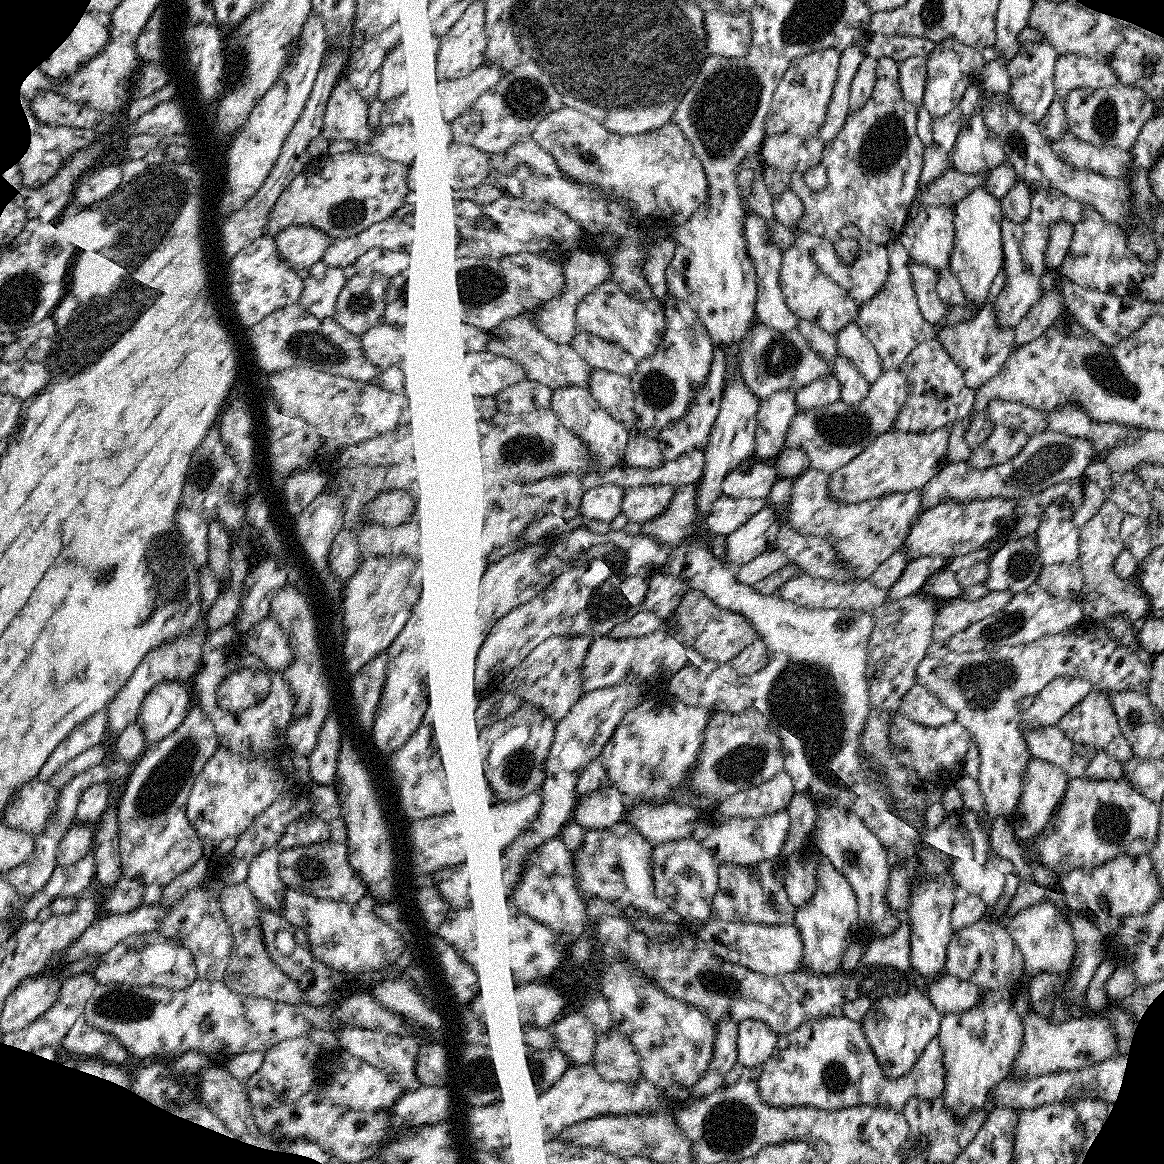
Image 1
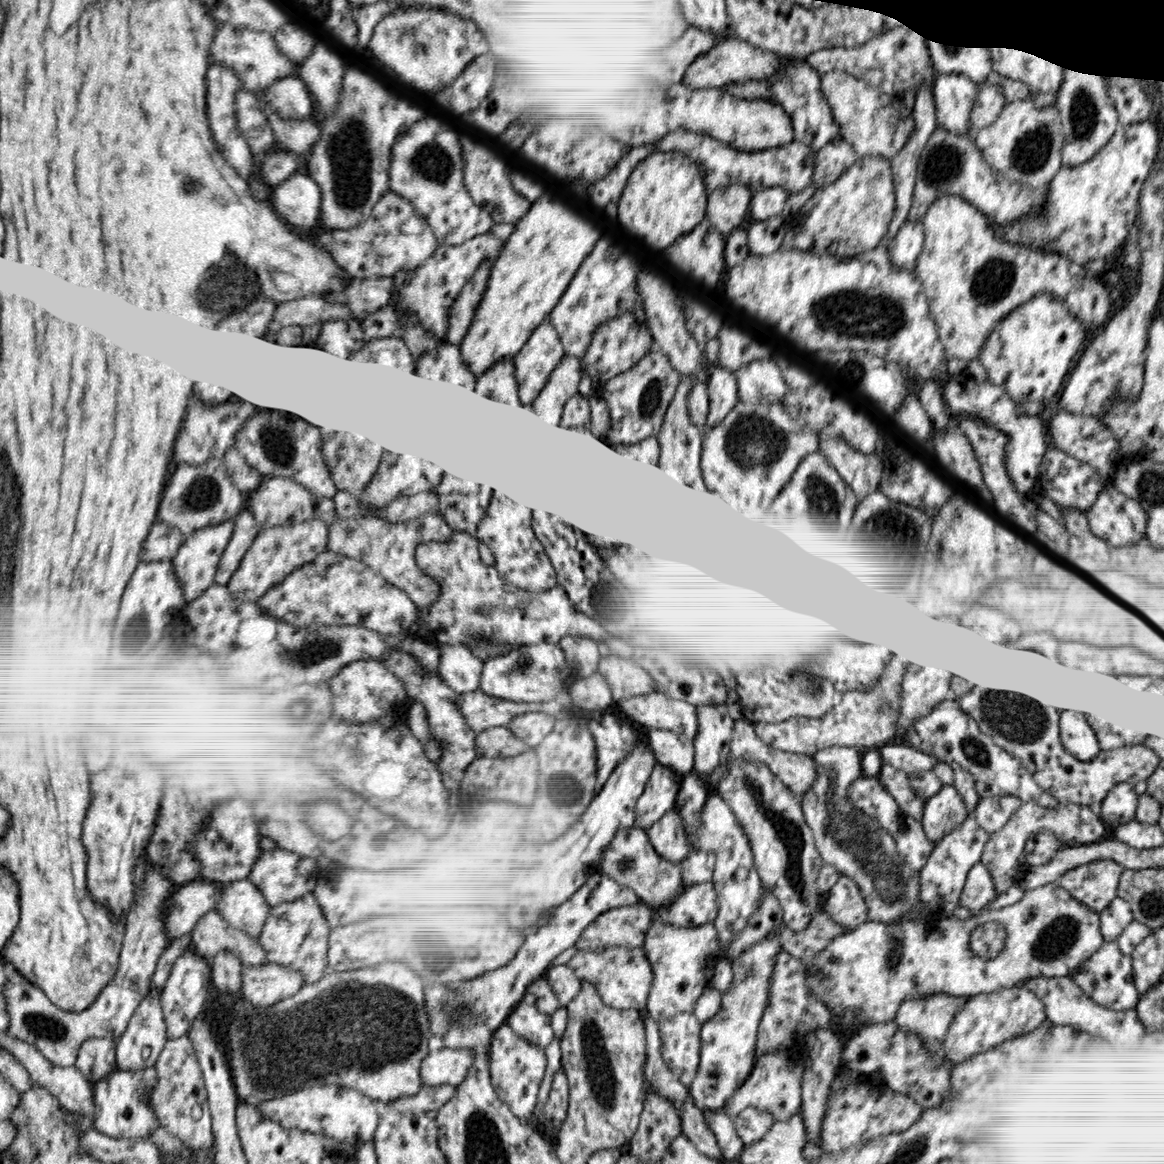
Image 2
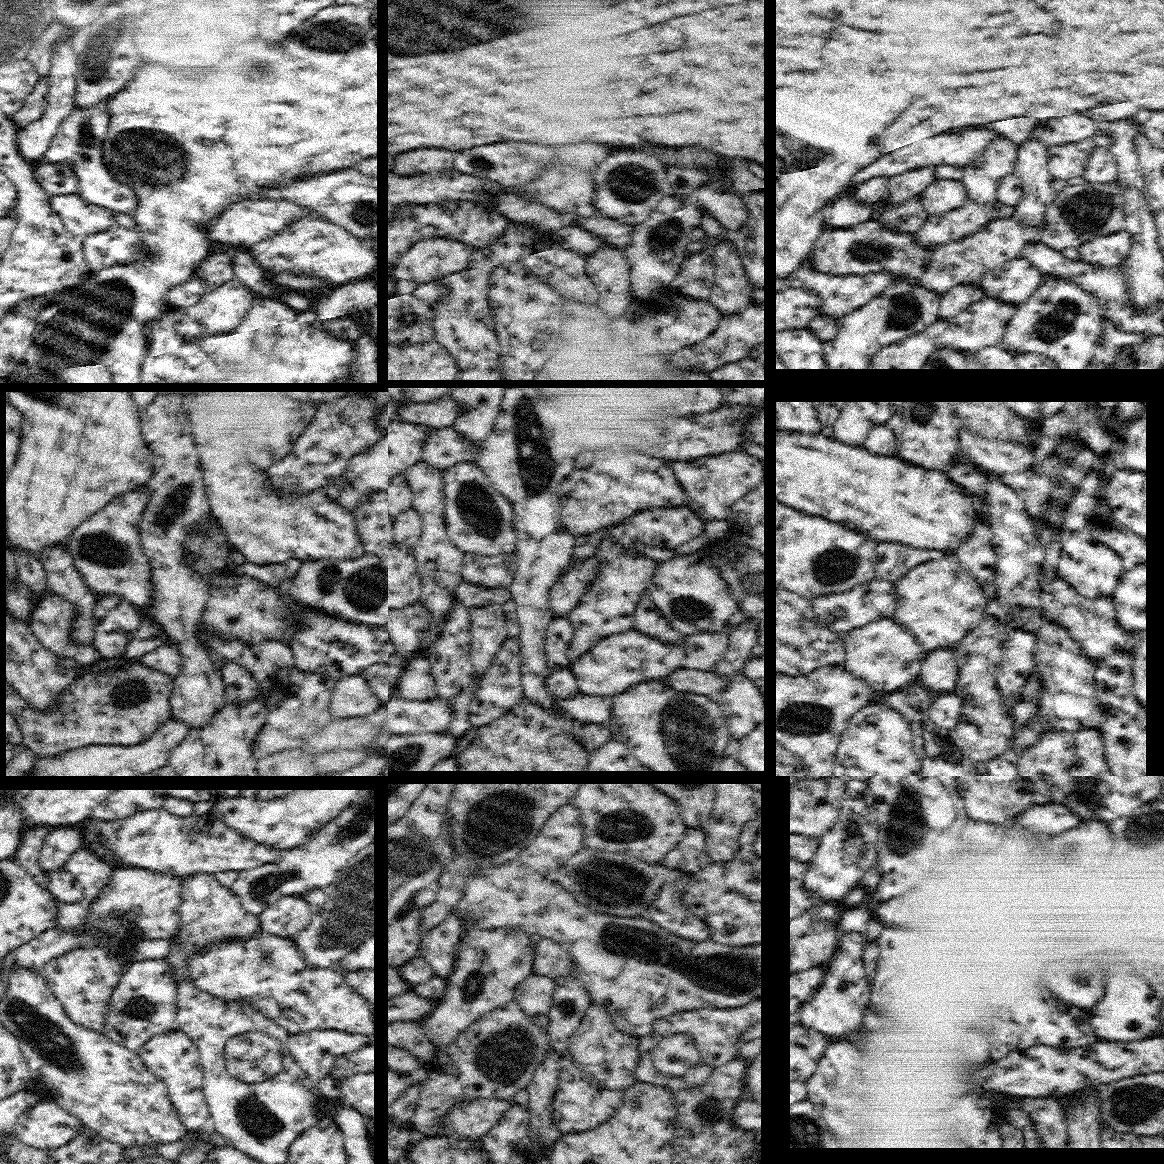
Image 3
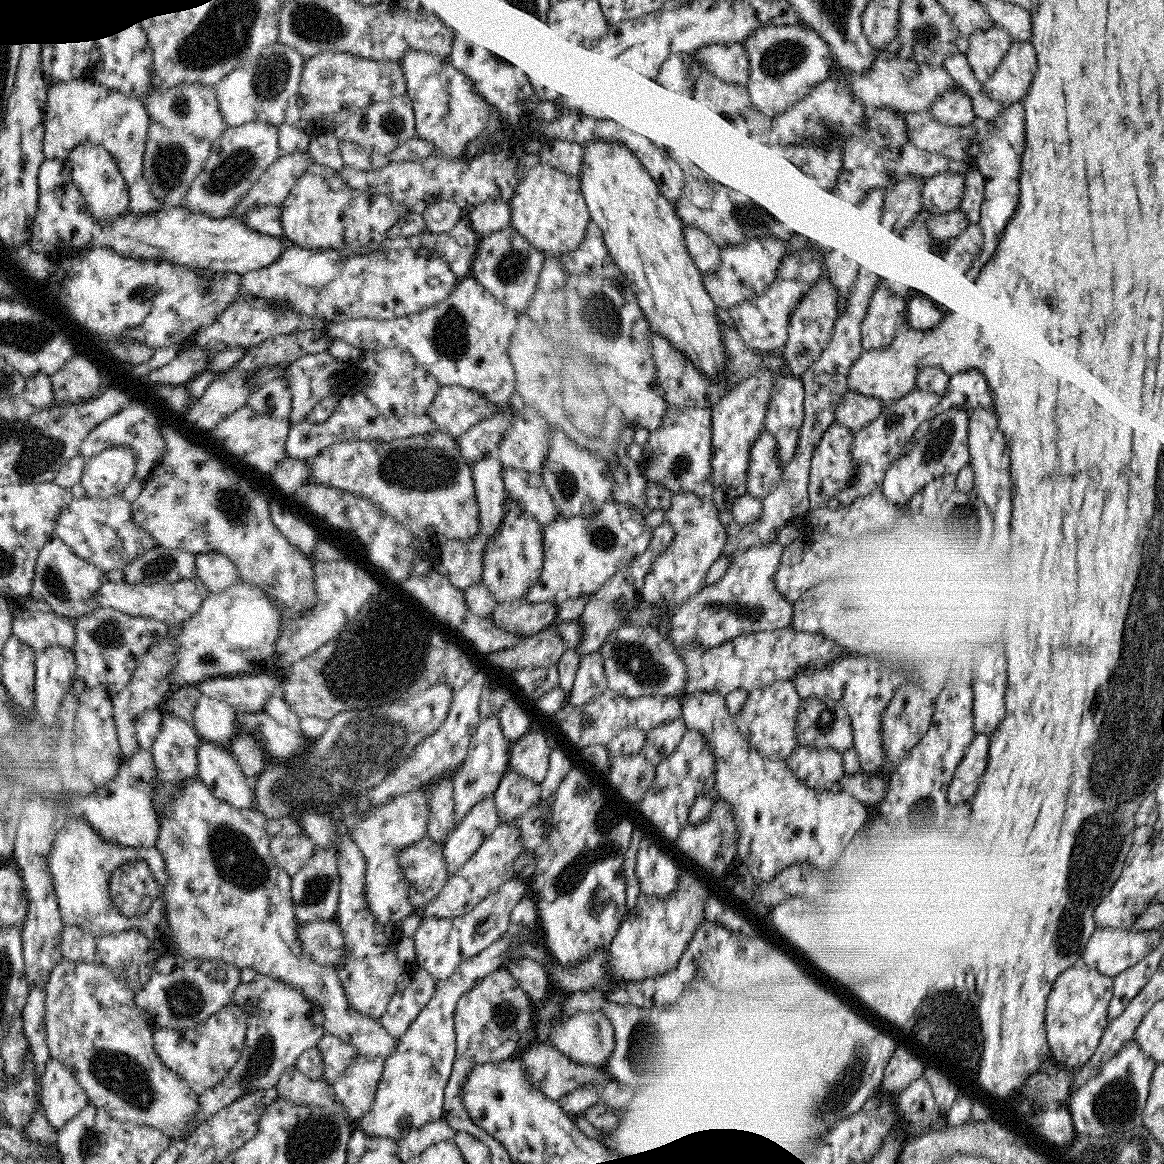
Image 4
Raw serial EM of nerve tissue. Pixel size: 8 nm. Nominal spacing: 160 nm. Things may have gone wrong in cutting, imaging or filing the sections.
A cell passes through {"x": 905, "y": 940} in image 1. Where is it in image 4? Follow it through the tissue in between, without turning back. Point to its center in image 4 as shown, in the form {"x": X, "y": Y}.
{"x": 131, "y": 428}

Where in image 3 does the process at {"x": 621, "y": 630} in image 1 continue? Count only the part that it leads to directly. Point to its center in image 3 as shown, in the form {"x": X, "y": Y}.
{"x": 557, "y": 636}

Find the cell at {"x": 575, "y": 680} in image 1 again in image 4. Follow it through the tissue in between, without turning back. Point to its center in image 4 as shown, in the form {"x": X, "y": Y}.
{"x": 529, "y": 490}

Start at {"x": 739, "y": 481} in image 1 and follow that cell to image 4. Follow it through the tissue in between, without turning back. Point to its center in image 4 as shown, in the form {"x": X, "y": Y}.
{"x": 515, "y": 717}

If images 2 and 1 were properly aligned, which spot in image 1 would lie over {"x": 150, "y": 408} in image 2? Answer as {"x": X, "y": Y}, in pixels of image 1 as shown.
{"x": 157, "y": 485}

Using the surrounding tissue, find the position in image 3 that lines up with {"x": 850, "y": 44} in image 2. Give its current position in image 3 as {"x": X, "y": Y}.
{"x": 1098, "y": 757}

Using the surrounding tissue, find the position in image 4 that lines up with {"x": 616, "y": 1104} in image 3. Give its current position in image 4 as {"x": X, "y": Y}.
{"x": 56, "y": 534}

